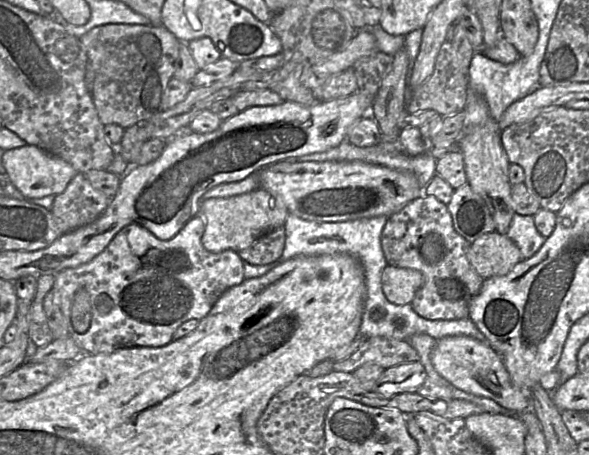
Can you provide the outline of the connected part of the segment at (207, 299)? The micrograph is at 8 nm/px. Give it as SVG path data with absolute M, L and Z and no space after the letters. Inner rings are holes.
M201 213L190 219L186 225L172 238L163 240L157 238L150 231L137 224L130 224L121 229L109 245L90 262L75 268L68 268L55 275L53 286L59 298L60 309L66 321L70 336L86 354L108 354L122 348L131 347L160 347L170 343L178 327L190 319L203 319L212 309L220 296L228 289L241 284L245 280L243 260L238 252L225 250L221 252L210 252L202 245L202 236L205 230L205 219Z

